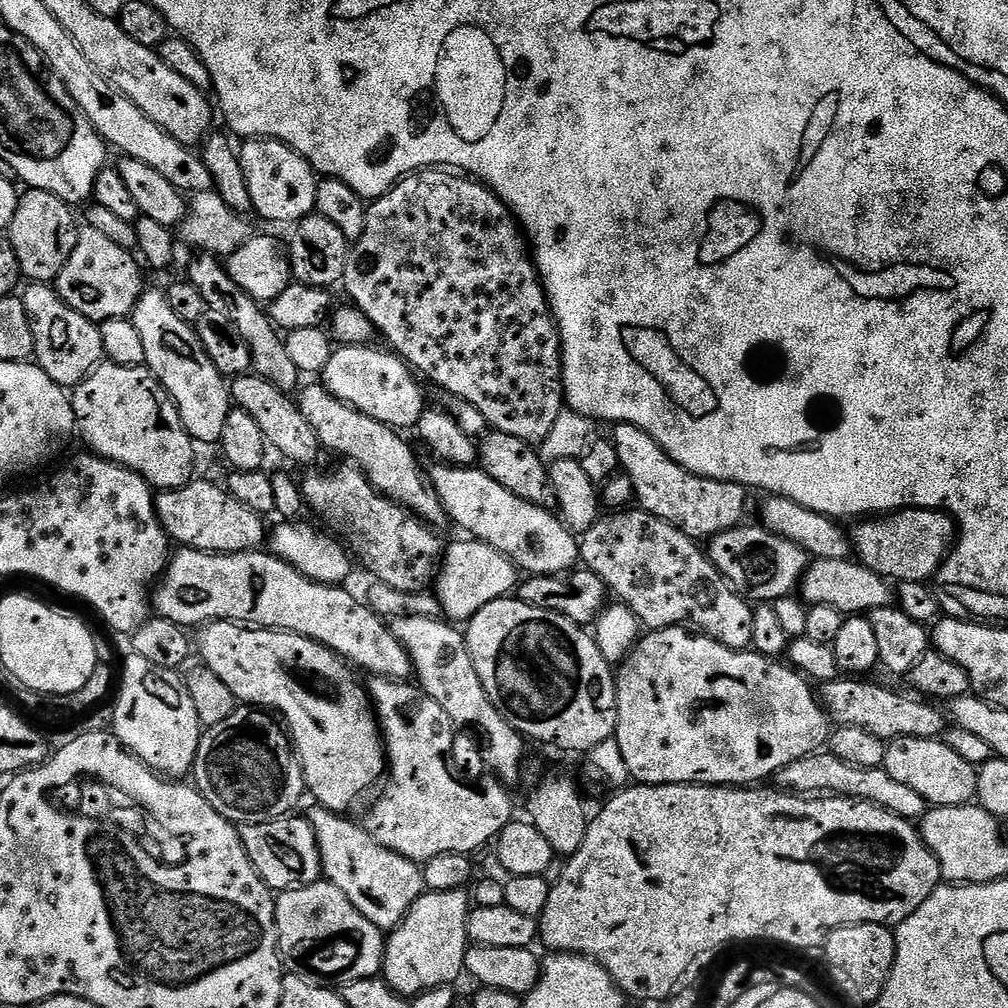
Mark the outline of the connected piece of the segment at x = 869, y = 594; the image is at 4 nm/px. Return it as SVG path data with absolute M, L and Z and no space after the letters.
M852 558L832 561L813 559L800 580L798 592L805 604L834 606L834 610L843 612L845 617L887 608L894 600L893 585Z

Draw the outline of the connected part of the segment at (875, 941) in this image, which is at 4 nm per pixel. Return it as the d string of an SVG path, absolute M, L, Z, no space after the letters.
M847 924L828 933L822 941L824 964L836 988L856 1004L875 1005L886 986L896 957L896 933L886 924Z

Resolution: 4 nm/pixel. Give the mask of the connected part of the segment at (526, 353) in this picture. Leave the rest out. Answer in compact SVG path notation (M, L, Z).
M421 170L412 172L408 176L404 176L397 184L395 184L385 196L379 196L377 200L371 201L367 205L368 213L366 214L366 226L362 226L362 238L358 238L348 249L348 261L346 262L346 270L342 281L342 288L348 291L348 296L353 305L362 310L362 314L366 314L366 318L370 318L373 329L377 333L380 332L388 339L387 347L395 352L405 364L411 366L425 381L429 380L432 384L437 384L441 388L441 393L449 396L456 396L459 400L470 402L470 406L474 406L482 414L482 418L486 418L489 429L497 432L505 432L506 434L514 434L514 438L522 438L527 440L529 444L536 446L540 441L546 438L546 434L550 434L554 422L558 418L560 412L565 411L566 401L564 398L564 379L562 378L562 362L560 361L560 331L556 325L556 319L552 316L552 307L548 305L548 295L544 293L544 284L540 280L540 272L530 255L529 245L526 243L525 237L522 235L522 229L516 223L515 216L509 212L508 207L496 197L495 192L488 187L487 184L480 183L475 178L469 178L464 174L457 174L452 170Z

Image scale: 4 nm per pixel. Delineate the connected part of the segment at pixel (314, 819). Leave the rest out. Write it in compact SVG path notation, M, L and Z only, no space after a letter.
M312 806L312 809L306 812L306 819L312 823L312 829L318 842L323 879L327 883L338 886L338 890L342 890L342 894L350 898L354 910L358 910L358 914L365 916L371 924L382 930L394 929L404 921L410 906L414 906L414 902L418 902L420 895L426 891L421 865L382 846L368 833L367 827L360 825L359 828L354 821L347 820L348 818L347 815L319 806Z

